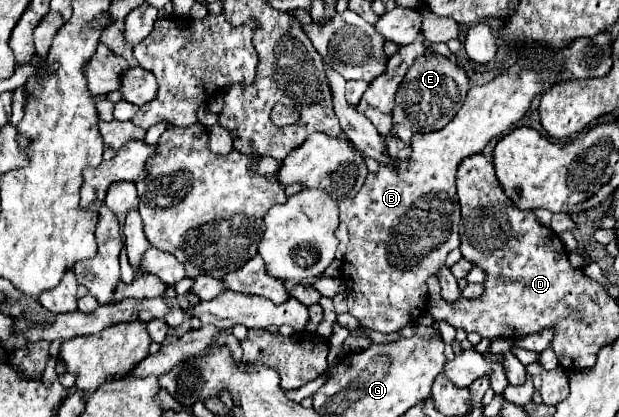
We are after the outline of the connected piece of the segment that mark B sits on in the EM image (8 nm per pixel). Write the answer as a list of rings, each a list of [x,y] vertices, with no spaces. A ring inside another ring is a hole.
[[[518,61],[494,81],[472,87],[466,97],[468,101],[464,101],[462,109],[444,129],[432,133],[416,133],[412,137],[412,159],[398,161],[390,157],[394,165],[382,163],[378,173],[368,173],[366,183],[354,199],[340,203],[340,221],[348,225],[350,233],[342,265],[342,281],[346,287],[348,313],[356,317],[362,327],[370,327],[380,333],[394,333],[410,325],[422,313],[428,301],[426,279],[438,273],[438,269],[446,265],[448,253],[460,245],[460,203],[456,199],[454,183],[460,161],[468,155],[480,153],[492,137],[502,135],[508,127],[520,121],[526,115],[534,95],[544,93],[552,83],[554,77],[550,77],[548,73],[540,69],[528,69],[526,61]]]

